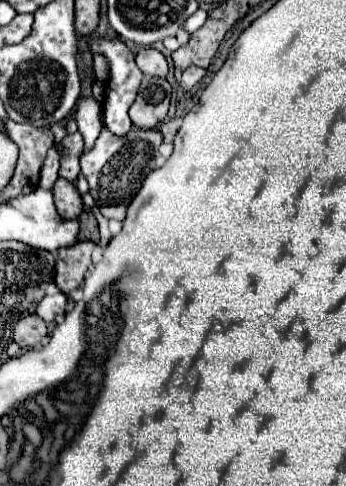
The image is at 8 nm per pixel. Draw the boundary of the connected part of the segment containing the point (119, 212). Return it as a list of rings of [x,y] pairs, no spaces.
[[[134,126],[124,138],[110,134],[106,128],[100,132],[92,150],[84,152],[80,158],[80,168],[84,178],[90,184],[90,194],[96,200],[96,206],[106,218],[124,220],[126,208],[132,198],[138,194],[144,178],[156,168],[156,152],[162,144],[162,134],[158,130],[142,130]]]

